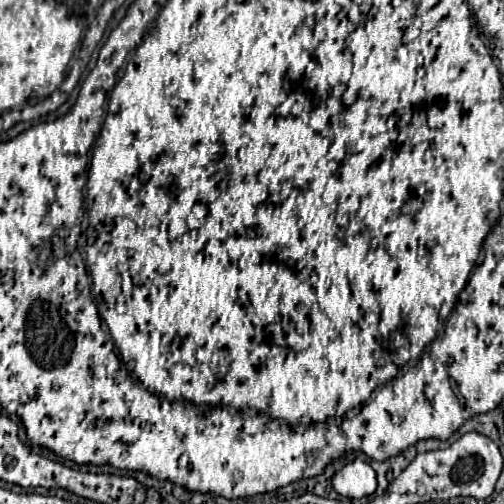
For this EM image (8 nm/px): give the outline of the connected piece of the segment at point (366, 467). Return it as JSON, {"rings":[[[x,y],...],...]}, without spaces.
{"rings":[[[355,459],[353,463],[347,463],[341,471],[333,475],[333,489],[341,497],[349,497],[349,499],[367,497],[377,489],[375,471],[371,469],[369,463]]]}

